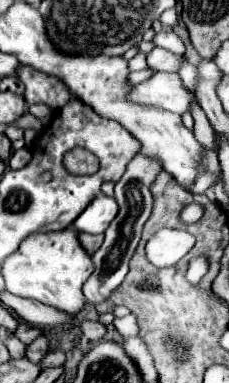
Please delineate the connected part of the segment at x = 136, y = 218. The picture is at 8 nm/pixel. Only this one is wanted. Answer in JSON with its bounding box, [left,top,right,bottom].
[83,154,161,304]

